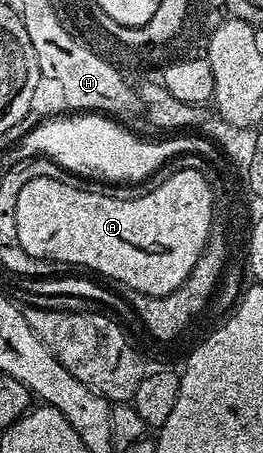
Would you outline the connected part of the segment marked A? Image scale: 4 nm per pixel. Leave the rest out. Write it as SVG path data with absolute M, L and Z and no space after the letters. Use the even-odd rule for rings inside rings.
M190 165L183 166L180 173L172 173L172 177L168 177L168 181L164 181L164 185L152 189L152 193L144 193L144 197L136 197L135 199L113 199L112 197L104 197L100 193L92 193L85 186L72 188L69 185L62 185L59 181L54 181L51 178L39 177L36 181L29 181L28 184L24 185L16 200L16 237L19 239L19 247L22 247L24 252L31 254L32 257L65 263L71 268L87 267L88 270L95 271L95 273L90 273L101 277L103 280L115 279L116 282L123 283L123 288L138 290L140 293L150 295L166 295L176 290L185 278L188 277L189 273L192 272L192 267L196 265L197 258L200 257L201 251L208 241L209 226L212 225L215 198L212 183L205 180L198 169L194 167L193 169L190 168Z

